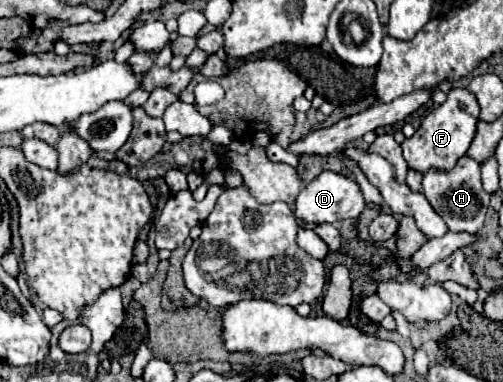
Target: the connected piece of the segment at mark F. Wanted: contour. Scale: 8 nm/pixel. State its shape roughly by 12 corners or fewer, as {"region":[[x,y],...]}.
{"region":[[466,88],[400,144],[406,164],[450,170],[470,148],[480,104]]}

